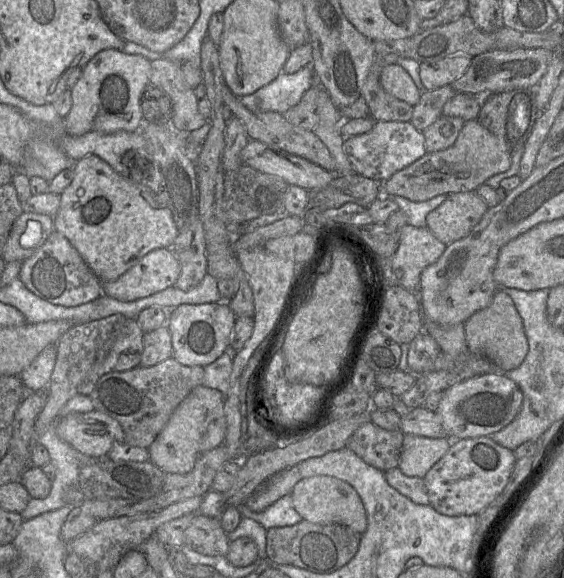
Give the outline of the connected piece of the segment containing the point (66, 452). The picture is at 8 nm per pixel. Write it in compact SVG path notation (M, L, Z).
M55 421L37 437L37 444L47 449L49 462L55 467L55 477L52 480L51 491L45 499L30 499L21 513L23 521L67 506L65 492L70 487L78 487L80 470L91 464L105 462L80 453L62 440L56 432Z

